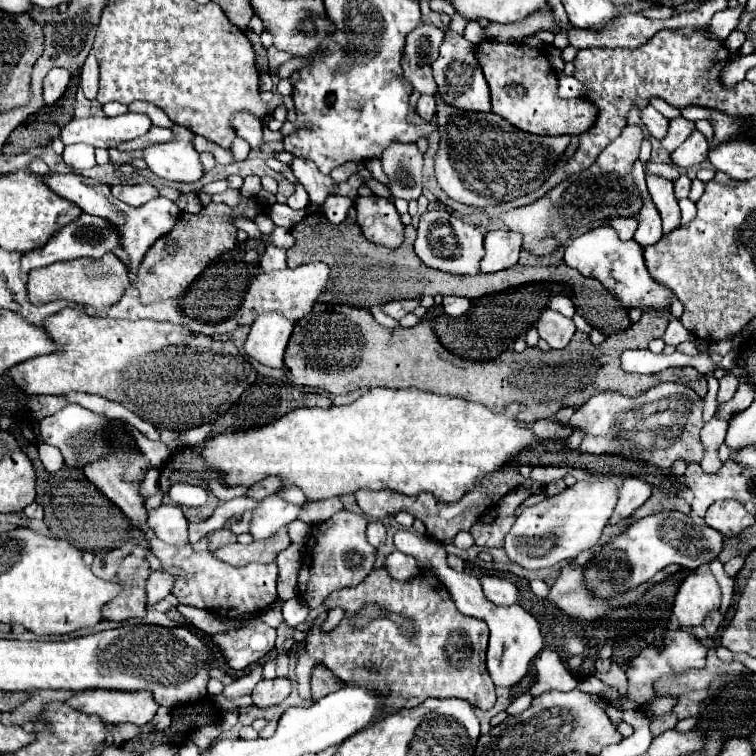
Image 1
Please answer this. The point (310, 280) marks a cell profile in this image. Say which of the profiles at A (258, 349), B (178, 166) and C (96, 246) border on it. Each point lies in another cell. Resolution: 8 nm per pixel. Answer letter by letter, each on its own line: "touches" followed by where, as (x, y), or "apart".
A: touches (274, 310)
B: apart
C: apart

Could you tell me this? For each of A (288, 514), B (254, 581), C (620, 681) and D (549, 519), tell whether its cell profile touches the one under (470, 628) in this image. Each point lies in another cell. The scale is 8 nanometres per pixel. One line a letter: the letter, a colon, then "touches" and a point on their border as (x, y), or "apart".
A: apart
B: apart
C: apart
D: apart

